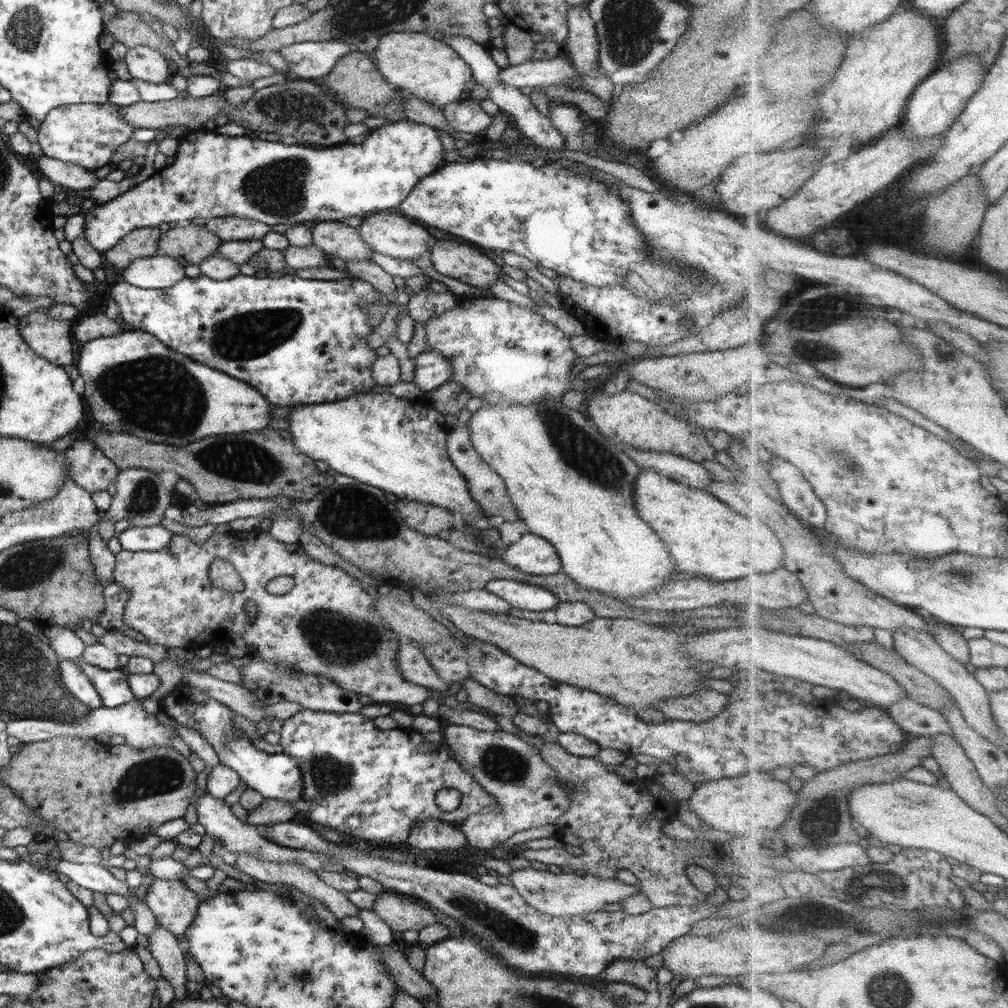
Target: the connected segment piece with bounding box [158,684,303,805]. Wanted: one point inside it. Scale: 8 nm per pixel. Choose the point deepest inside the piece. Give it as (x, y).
(277, 776)

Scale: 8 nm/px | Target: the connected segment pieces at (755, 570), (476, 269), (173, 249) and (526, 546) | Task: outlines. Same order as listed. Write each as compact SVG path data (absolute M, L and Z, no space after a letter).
M643 468L640 476L636 478L634 501L636 501L634 507L638 517L660 536L662 542L666 543L678 571L704 578L712 576L718 580L732 581L742 578L742 576L750 576L750 574L758 576L758 574L774 572L785 565L787 552L783 540L778 537L776 530L757 516L754 518L749 515L742 517L704 489L683 486L654 470Z
M436 238L431 239L429 245L427 256L444 276L456 278L487 293L500 278L501 267L492 258L484 256L478 247Z
M193 223L172 225L161 233L160 254L174 258L182 266L198 265L217 252L221 238L204 226Z
M531 533L512 543L502 559L526 574L544 576L562 572L556 549L544 538Z

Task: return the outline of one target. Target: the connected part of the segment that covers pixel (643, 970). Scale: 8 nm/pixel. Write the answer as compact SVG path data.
M614 960L604 972L601 979L608 984L626 982L638 986L647 992L658 991L657 970L647 966L642 960Z

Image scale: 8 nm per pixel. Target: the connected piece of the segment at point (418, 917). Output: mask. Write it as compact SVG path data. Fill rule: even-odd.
M395 893L378 894L372 910L392 931L401 933L411 930L420 932L424 927L436 923L436 914L431 908Z

